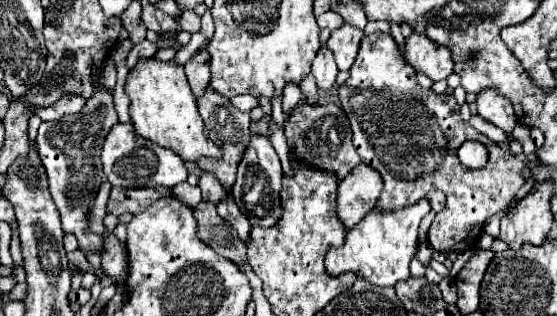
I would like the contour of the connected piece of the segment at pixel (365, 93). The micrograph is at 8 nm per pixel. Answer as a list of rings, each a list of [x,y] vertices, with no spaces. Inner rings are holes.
[[[373,33],[365,35],[361,39],[361,47],[357,53],[357,59],[349,71],[349,79],[339,87],[339,101],[343,111],[347,113],[351,121],[353,131],[353,147],[357,149],[363,163],[373,167],[383,177],[383,193],[377,201],[379,209],[399,209],[407,207],[421,197],[429,193],[429,189],[441,189],[447,197],[445,209],[435,215],[431,227],[429,227],[429,245],[435,251],[465,251],[471,249],[479,235],[483,233],[485,221],[493,217],[495,213],[511,207],[515,201],[517,191],[525,185],[523,175],[519,173],[525,163],[517,157],[513,157],[509,151],[503,151],[493,141],[489,141],[485,135],[477,133],[471,125],[463,123],[459,117],[459,105],[453,95],[447,93],[435,93],[433,89],[423,89],[417,83],[417,71],[403,59],[403,53],[395,39],[389,33]],[[463,141],[479,141],[489,151],[489,161],[481,169],[469,169],[465,167],[459,157],[457,149],[463,145]]]

